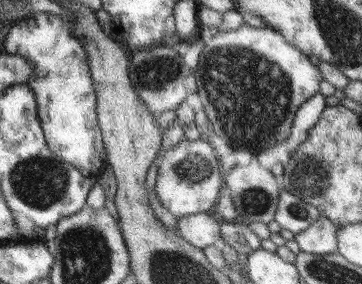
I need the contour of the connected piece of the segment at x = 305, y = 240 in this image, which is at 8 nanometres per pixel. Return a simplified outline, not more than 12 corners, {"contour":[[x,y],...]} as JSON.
{"contour":[[320,216],[297,233],[300,251],[329,254],[337,251],[339,226]]}

